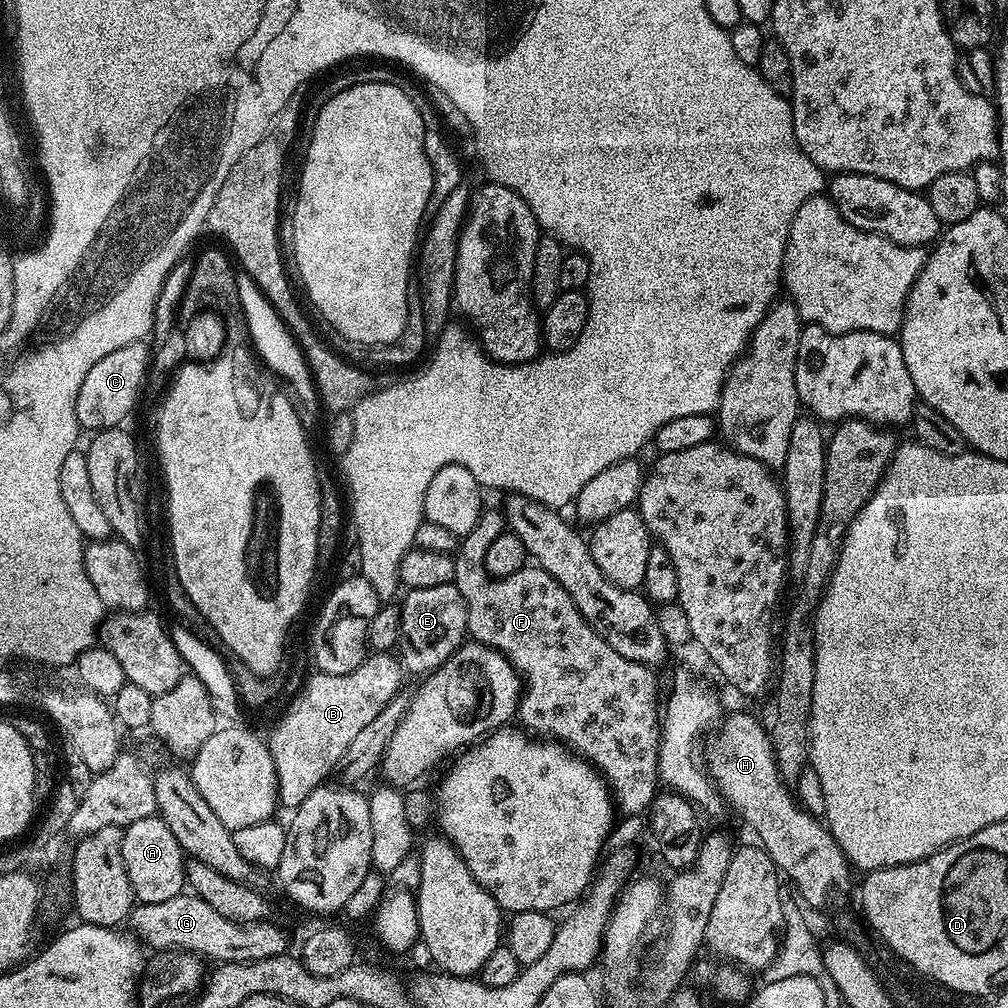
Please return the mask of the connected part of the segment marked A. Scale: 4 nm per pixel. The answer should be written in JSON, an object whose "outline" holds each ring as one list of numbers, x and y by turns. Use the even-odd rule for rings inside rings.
{"outline":[[159,815,138,818,138,822,129,824,124,829,122,838,122,862,130,878,132,893,142,904,167,902,168,899,181,895,186,888,184,865,186,857,180,849,178,838,170,834,170,826]]}

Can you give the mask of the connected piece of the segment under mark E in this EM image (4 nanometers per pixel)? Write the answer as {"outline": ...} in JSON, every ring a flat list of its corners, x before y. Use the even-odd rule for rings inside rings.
{"outline":[[455,583,409,588,403,596,398,604,400,609,398,659,405,673,413,672,420,678,442,667,447,660,452,659,461,644,465,643,468,636,466,602,456,589]]}

